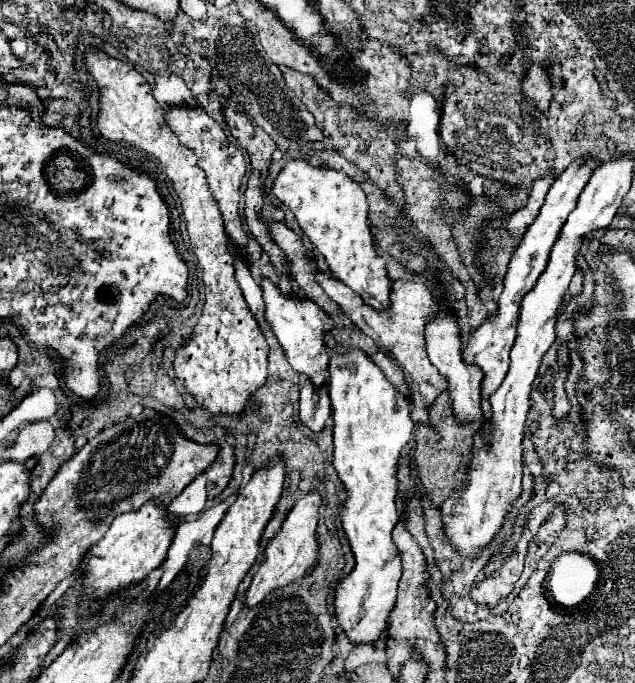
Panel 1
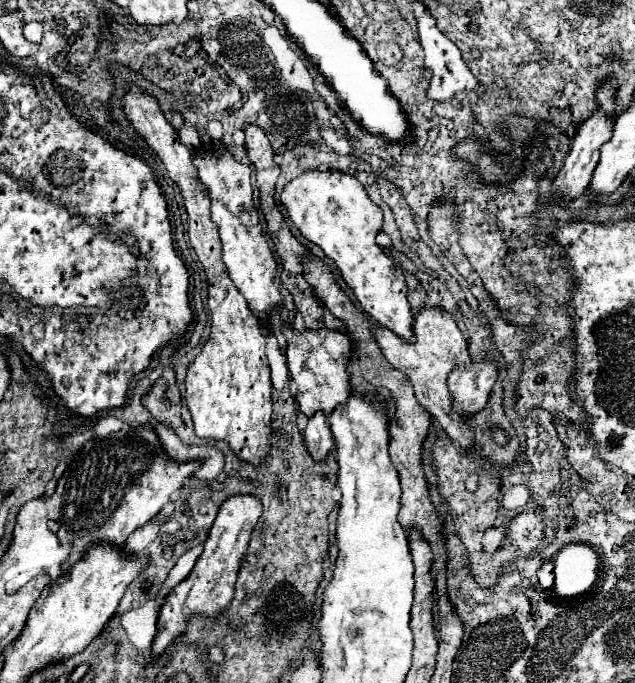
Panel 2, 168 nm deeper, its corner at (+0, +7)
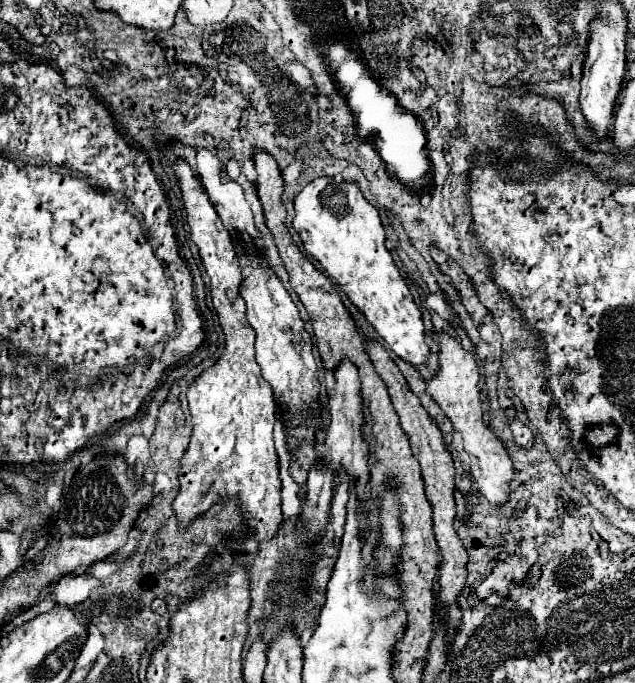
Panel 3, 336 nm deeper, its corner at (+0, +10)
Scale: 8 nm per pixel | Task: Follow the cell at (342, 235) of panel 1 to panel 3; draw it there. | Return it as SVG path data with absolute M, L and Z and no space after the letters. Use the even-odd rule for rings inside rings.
M333 177L311 181L295 197L293 229L299 233L305 251L319 261L323 271L365 315L391 351L415 367L425 365L429 359L429 345L425 343L421 311L385 247L379 211L361 195L359 187Z

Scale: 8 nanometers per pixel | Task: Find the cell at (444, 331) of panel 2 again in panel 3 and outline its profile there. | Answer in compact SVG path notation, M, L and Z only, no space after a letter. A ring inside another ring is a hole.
M437 333L441 337L441 351L439 351L439 373L427 383L427 393L435 399L435 403L443 409L443 413L451 419L453 429L463 437L463 449L469 455L469 473L479 489L479 493L491 505L503 505L509 501L511 493L511 479L513 479L513 463L503 441L489 429L483 407L481 407L481 393L479 393L479 367L475 357L467 353L459 341L449 337L447 333Z

